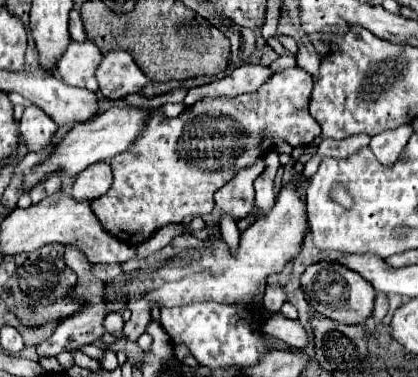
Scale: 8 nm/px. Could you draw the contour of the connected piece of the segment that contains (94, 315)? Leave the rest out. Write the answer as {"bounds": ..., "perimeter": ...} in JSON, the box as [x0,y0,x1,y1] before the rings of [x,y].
{"bounds":[37,247,127,357],"perimeter":[[[67,247],[67,249],[65,249],[65,263],[67,263],[67,265],[77,273],[77,277],[79,277],[77,285],[73,287],[71,297],[77,299],[77,301],[81,301],[81,309],[79,309],[77,313],[65,317],[65,319],[61,319],[59,325],[57,325],[57,329],[55,329],[55,333],[53,333],[47,341],[43,341],[41,345],[37,345],[39,357],[55,357],[55,355],[61,353],[61,351],[81,349],[81,347],[85,347],[85,345],[97,341],[97,339],[105,333],[103,327],[101,327],[105,315],[111,313],[113,309],[125,309],[125,307],[127,307],[127,303],[113,303],[113,301],[107,301],[103,281],[99,281],[97,277],[93,277],[91,267],[87,267],[89,263],[87,263],[85,255],[83,255],[77,247]]]}

